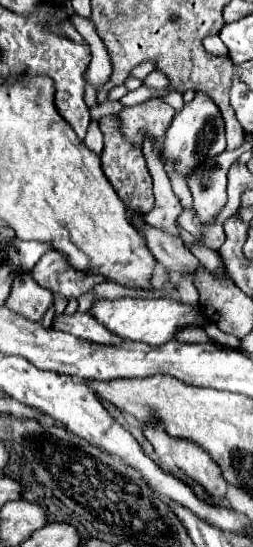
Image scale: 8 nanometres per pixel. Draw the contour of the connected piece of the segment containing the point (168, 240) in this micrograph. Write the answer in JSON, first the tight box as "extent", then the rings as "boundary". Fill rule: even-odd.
{"extent":[134,215,200,281],"boundary":[[[134,215],[134,221],[142,227],[148,249],[152,251],[152,255],[156,257],[156,261],[160,261],[172,275],[174,281],[180,281],[184,273],[196,275],[200,261],[184,247],[180,237],[174,237],[170,233],[164,233],[160,229],[154,229],[150,225],[144,225],[138,221],[138,215]]]}

